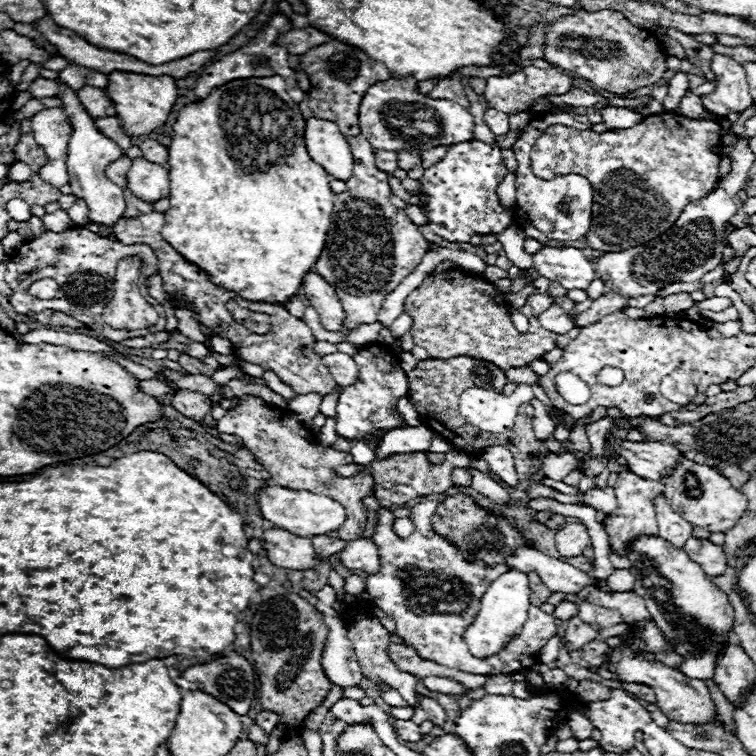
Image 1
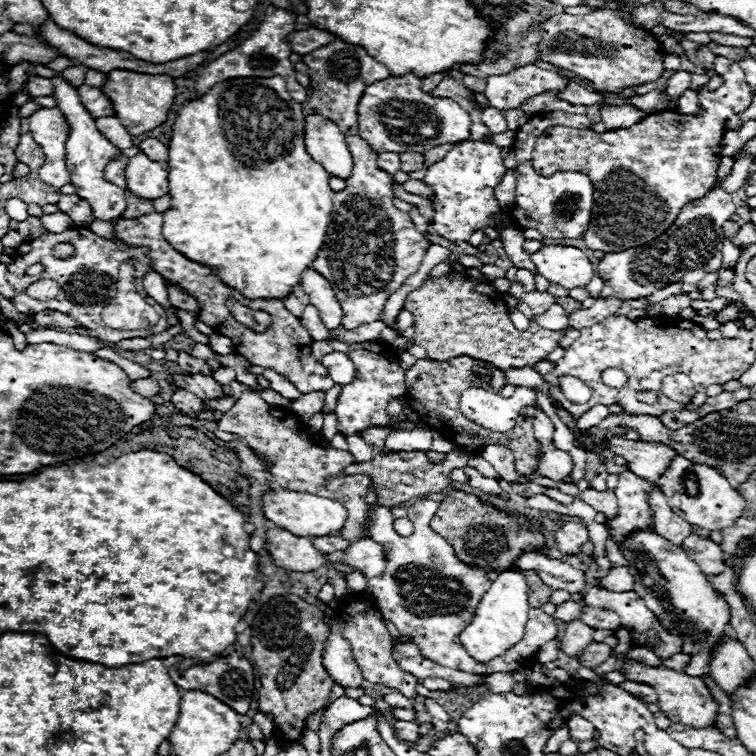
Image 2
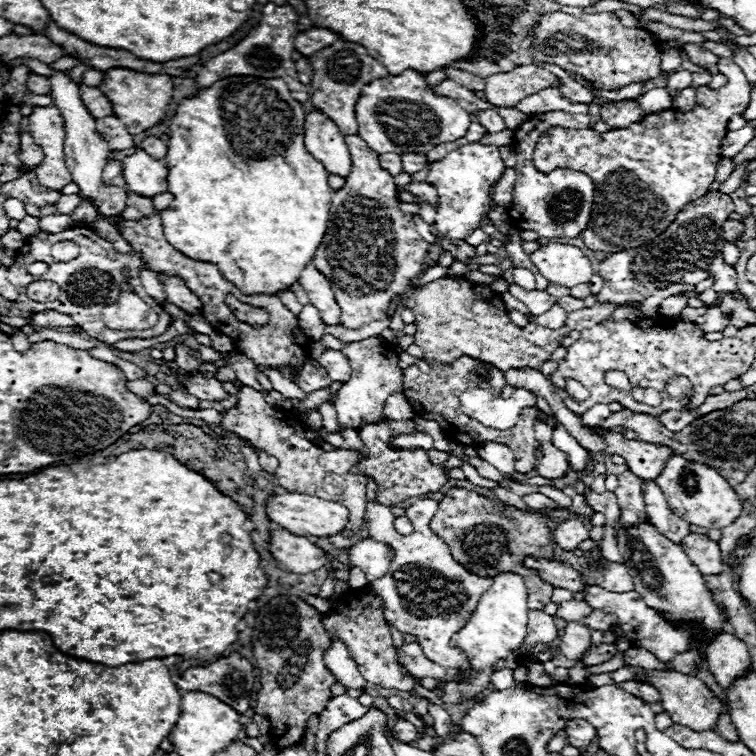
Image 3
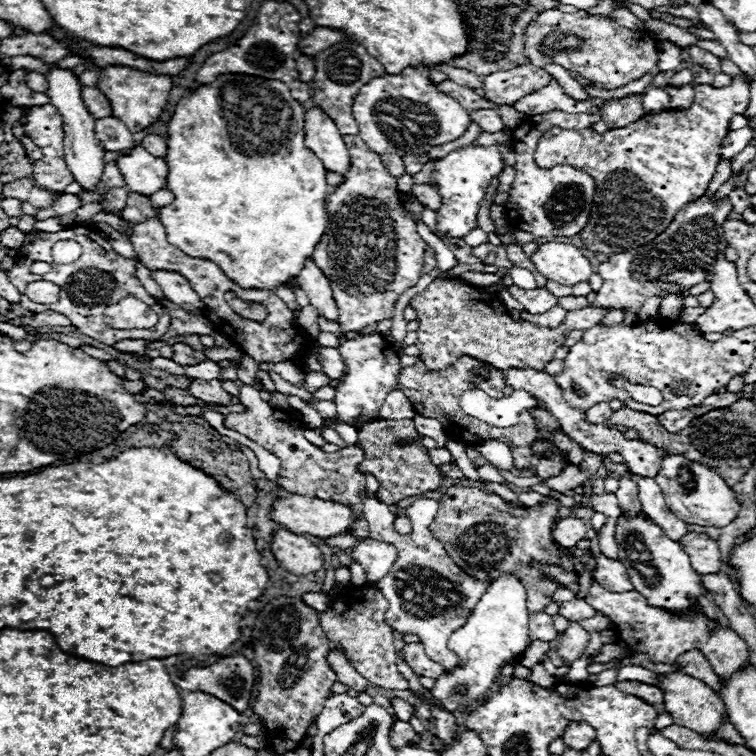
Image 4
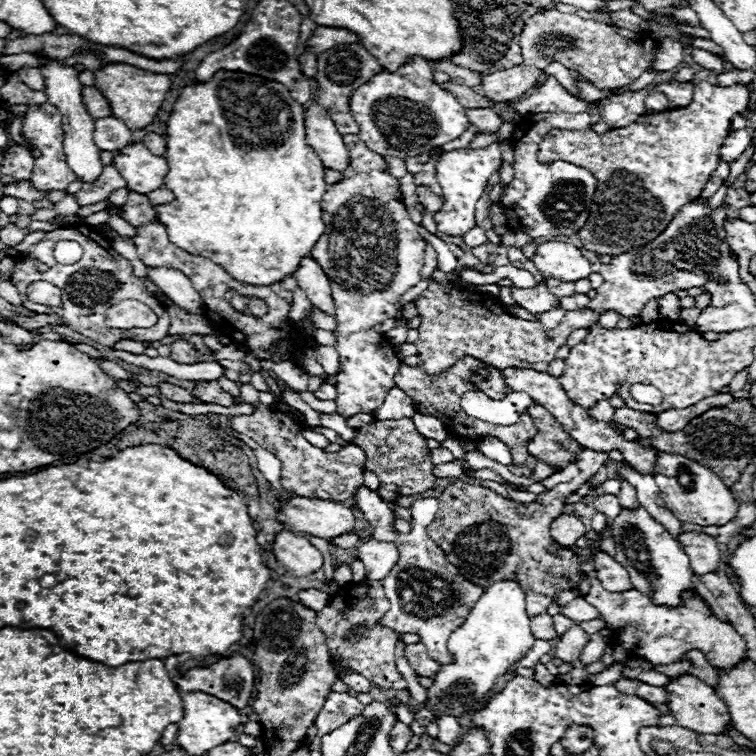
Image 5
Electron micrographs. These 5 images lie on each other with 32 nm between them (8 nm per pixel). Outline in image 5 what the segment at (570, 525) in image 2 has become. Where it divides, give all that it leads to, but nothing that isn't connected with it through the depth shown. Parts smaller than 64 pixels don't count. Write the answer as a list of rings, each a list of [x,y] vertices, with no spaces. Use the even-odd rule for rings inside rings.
[[[564,514],[564,516],[554,518],[554,522],[550,524],[550,534],[552,534],[552,538],[554,538],[560,546],[570,548],[570,546],[576,544],[578,538],[586,536],[586,528],[584,528],[584,524],[582,524],[576,516]]]

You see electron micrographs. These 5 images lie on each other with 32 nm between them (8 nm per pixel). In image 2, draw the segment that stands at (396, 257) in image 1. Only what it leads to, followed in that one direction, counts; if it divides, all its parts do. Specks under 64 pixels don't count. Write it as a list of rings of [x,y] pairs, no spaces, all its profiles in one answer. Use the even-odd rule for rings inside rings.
[[[346,136],[346,142],[354,160],[352,176],[346,180],[346,188],[334,194],[332,222],[312,268],[332,284],[344,310],[342,326],[358,328],[380,318],[388,296],[418,270],[430,242],[416,230],[410,216],[392,204],[392,176],[378,168],[370,144],[362,136]]]

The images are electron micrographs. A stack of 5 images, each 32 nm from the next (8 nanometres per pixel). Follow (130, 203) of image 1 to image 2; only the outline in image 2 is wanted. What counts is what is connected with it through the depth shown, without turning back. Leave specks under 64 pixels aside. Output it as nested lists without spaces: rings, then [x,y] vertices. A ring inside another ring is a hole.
[[[126,190],[126,210],[122,214],[122,218],[136,218],[136,216],[142,216],[142,214],[148,214],[152,212],[152,202],[150,200],[142,200],[142,198],[136,198],[130,190]]]

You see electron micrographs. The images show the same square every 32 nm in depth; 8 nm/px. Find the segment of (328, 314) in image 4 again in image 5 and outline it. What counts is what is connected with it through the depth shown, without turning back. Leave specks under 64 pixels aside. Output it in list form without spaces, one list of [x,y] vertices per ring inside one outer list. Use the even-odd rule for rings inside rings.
[[[306,256],[300,264],[300,270],[294,274],[300,290],[310,298],[312,306],[334,316],[334,298],[330,290],[330,280],[318,262],[312,256]]]

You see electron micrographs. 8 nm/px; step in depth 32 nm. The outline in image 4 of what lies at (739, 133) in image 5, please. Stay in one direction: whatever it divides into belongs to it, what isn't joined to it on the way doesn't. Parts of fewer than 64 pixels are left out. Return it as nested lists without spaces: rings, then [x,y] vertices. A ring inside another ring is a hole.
[[[744,126],[742,130],[730,130],[728,136],[724,138],[722,148],[720,148],[720,156],[724,160],[732,160],[738,152],[744,150],[744,146],[750,144],[752,138],[754,138],[754,130],[750,126]]]

